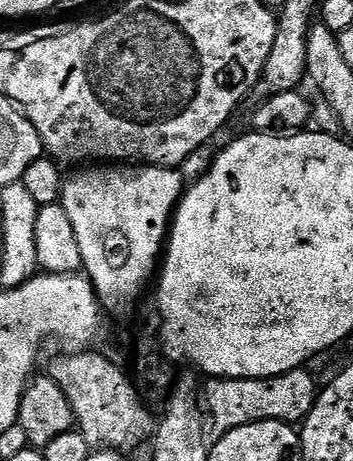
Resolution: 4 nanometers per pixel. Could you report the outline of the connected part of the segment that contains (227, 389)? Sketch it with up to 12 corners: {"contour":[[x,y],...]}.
{"contour":[[308,369],[208,379],[217,430],[304,421],[319,391]]}

